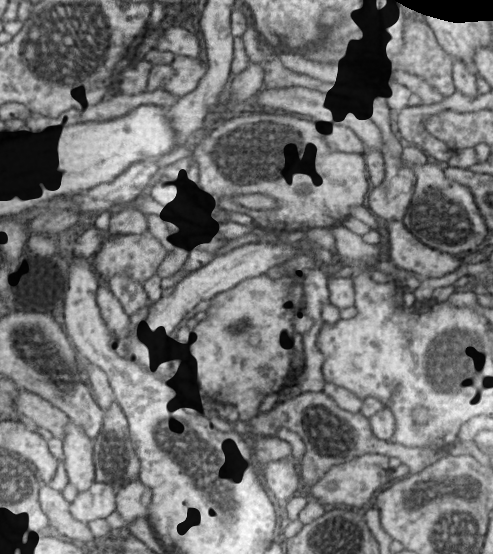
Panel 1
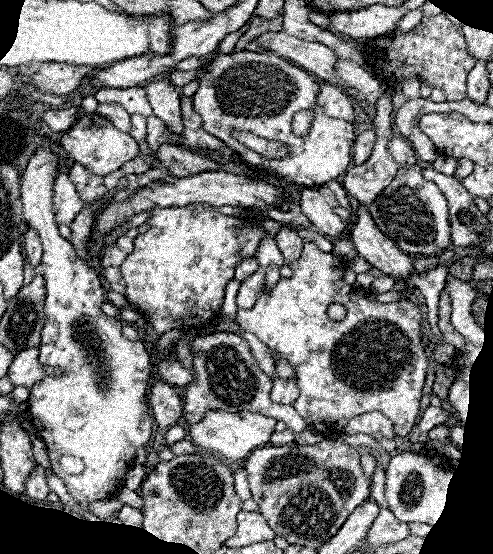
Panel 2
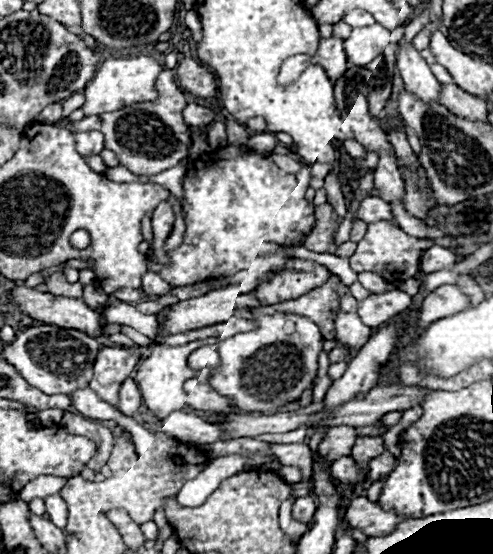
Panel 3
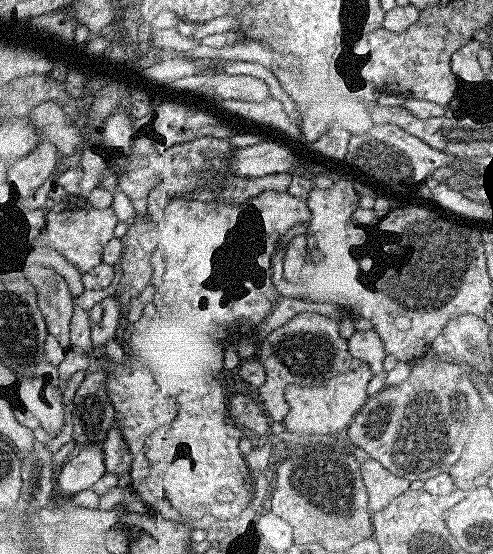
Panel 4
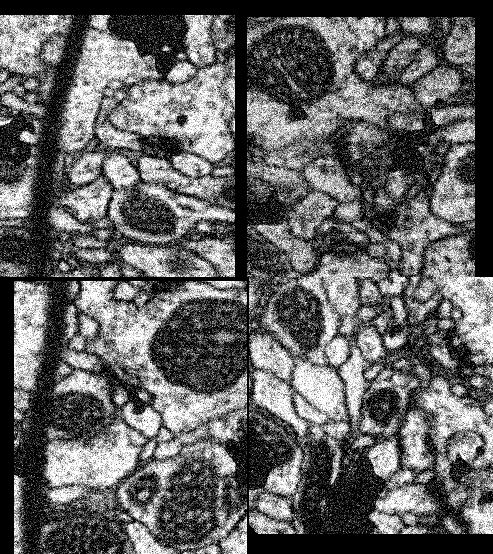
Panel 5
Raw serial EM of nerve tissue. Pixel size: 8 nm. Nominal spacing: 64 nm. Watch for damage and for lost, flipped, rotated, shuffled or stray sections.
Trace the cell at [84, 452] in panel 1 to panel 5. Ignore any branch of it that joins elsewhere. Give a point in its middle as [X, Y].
[322, 385]

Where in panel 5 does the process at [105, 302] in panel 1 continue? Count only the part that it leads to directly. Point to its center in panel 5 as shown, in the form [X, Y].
[370, 342]

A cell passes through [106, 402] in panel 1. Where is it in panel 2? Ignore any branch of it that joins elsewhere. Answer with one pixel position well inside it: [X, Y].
[33, 248]

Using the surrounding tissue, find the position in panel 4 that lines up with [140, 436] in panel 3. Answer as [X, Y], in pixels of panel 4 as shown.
[301, 78]

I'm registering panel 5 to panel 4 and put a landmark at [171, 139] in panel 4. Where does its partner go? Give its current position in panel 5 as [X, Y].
[447, 230]

